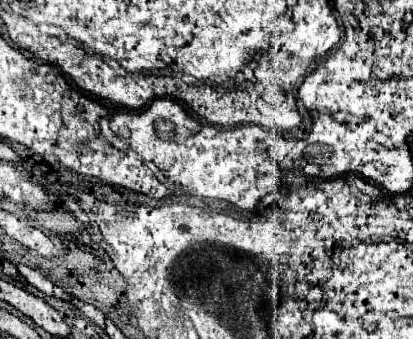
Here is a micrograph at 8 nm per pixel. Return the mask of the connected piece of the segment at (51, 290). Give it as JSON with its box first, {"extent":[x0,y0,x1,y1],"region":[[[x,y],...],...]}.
{"extent":[18,266,70,300],"region":[[[18,266],[18,270],[20,270],[20,274],[22,274],[36,290],[40,290],[42,294],[54,296],[54,298],[60,298],[60,300],[68,300],[68,298],[70,298],[62,288],[54,286],[54,284],[52,284],[46,276],[42,276],[38,270],[32,270],[32,268],[28,268],[28,266]]]}

